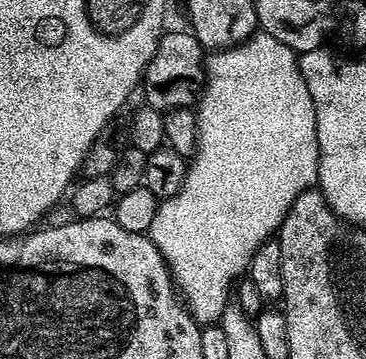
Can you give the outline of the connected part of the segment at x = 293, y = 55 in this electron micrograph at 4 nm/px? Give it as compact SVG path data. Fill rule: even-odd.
M256 30L254 35L249 36L238 47L228 47L226 51L217 51L206 56L203 90L194 113L197 119L199 144L195 146L195 154L190 156L187 176L181 189L173 197L160 202L149 234L153 245L167 262L171 277L175 280L175 286L196 323L215 325L222 320L223 311L229 306L237 280L250 268L253 253L257 253L257 249L261 249L263 242L278 232L279 226L285 221L285 213L289 213L293 201L297 201L299 194L310 191L316 186L319 177L317 121L313 109L313 97L309 97L309 85L305 85L305 77L299 68L299 55L293 49L289 49L289 45L281 45L277 37L269 37L269 33L260 30Z

